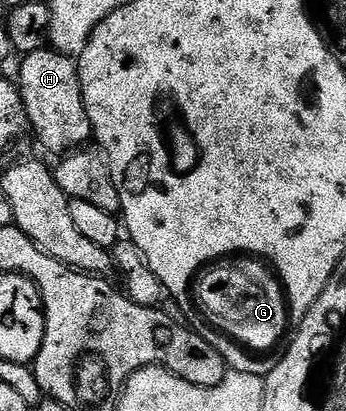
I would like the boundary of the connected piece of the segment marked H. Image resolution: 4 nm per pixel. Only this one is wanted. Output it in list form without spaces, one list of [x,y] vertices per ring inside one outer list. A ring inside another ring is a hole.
[[[44,47],[26,54],[19,65],[19,81],[17,88],[19,98],[23,100],[23,106],[27,112],[27,124],[30,132],[35,132],[35,137],[51,153],[66,155],[76,149],[82,149],[92,140],[93,134],[89,115],[85,111],[85,99],[81,91],[81,79],[79,78],[79,66],[76,58],[67,57],[64,53],[50,47]]]

